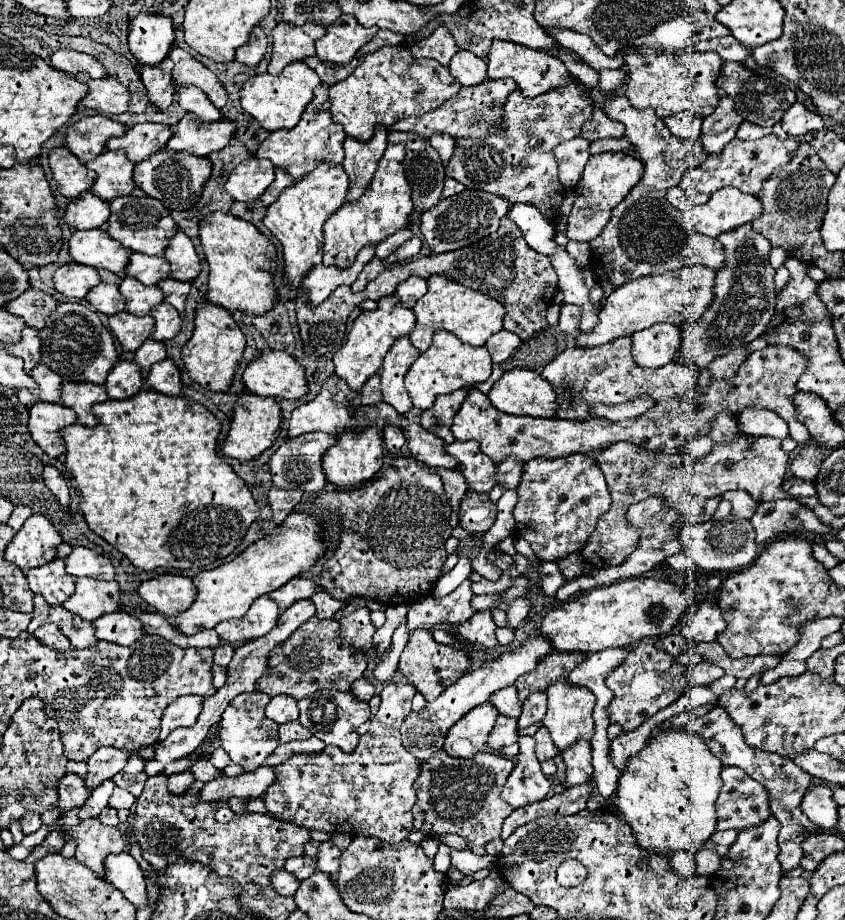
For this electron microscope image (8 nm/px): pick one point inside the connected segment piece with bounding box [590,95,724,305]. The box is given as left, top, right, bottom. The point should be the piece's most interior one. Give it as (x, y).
(646, 236)

